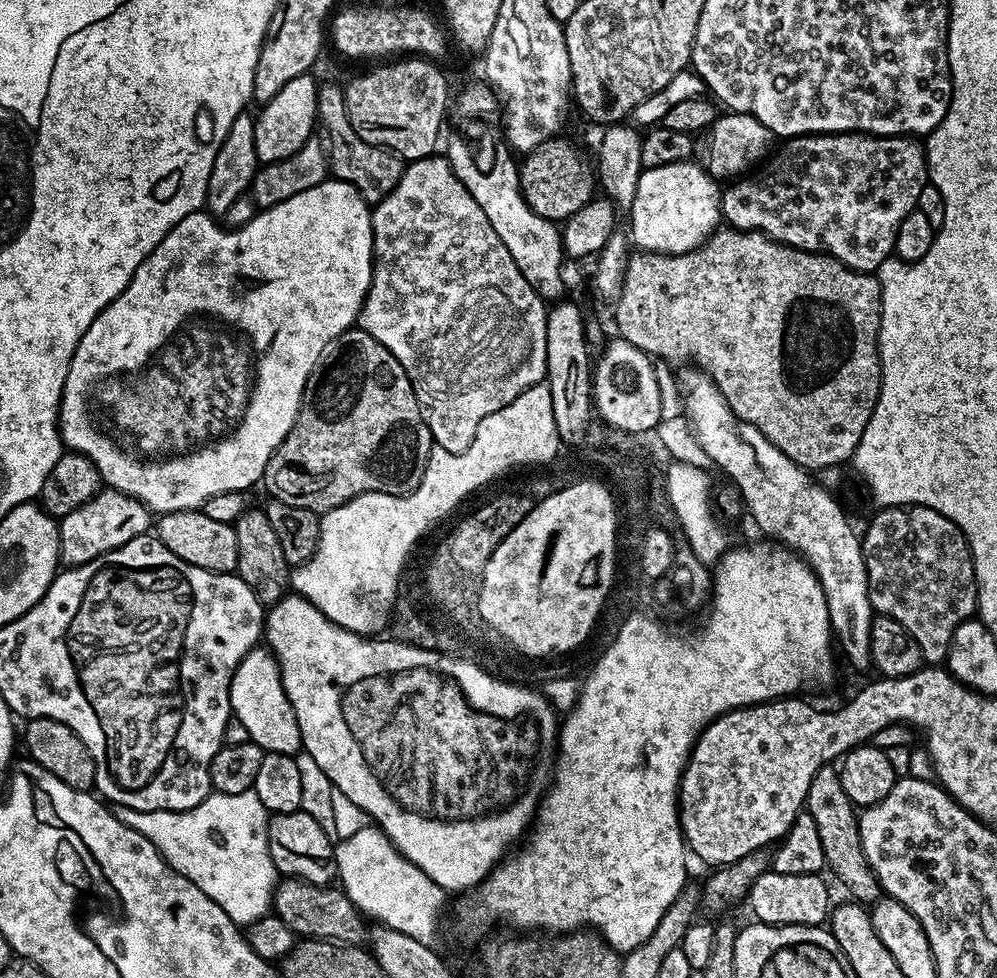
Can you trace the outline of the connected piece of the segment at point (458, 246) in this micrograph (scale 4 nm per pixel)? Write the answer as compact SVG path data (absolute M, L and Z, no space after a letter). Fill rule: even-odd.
M433 154L426 159L411 161L405 167L402 178L398 178L398 186L394 186L394 190L390 190L390 194L381 200L375 201L370 212L370 279L368 293L360 306L359 327L382 342L382 346L386 346L386 350L390 350L390 354L402 362L404 340L410 334L408 320L432 320L436 318L436 312L446 306L444 300L448 298L446 294L450 294L450 286L444 284L446 278L432 276L454 276L454 272L444 272L442 268L454 270L462 266L466 270L486 270L486 264L482 262L494 262L496 286L508 292L508 296L522 310L532 310L532 314L526 316L530 324L534 324L532 328L536 336L536 350L528 364L512 380L504 380L504 384L490 388L490 392L486 388L482 400L470 400L468 396L460 396L456 402L452 402L452 398L432 398L426 405L422 398L418 398L435 447L451 452L464 452L468 449L478 434L478 422L482 422L482 418L494 414L494 410L502 410L502 406L514 402L518 394L545 379L548 371L548 308L542 297L530 286L530 282L526 282L522 270L518 270L514 258L510 258L510 250L506 250L502 238L498 238L494 226L490 226L490 218L482 214L482 206L474 202L470 190L466 190L464 183L454 175L447 159ZM488 246L494 246L494 254L486 254Z

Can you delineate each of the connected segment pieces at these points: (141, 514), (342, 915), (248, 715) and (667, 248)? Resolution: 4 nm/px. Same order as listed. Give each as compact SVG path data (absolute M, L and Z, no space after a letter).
M105 487L94 498L90 498L90 502L78 506L78 510L70 510L70 514L59 517L60 563L64 566L85 564L110 550L126 546L126 542L149 531L152 519L154 520L153 513L142 501L124 492L117 492L114 488Z
M284 878L277 883L276 890L272 893L272 908L274 914L282 918L282 922L286 922L286 926L290 926L290 930L296 933L297 937L357 946L365 943L365 917L339 886L311 884L305 880Z
M257 646L250 649L242 662L238 662L230 682L230 702L232 716L246 726L250 741L256 743L264 753L277 752L296 756L301 751L298 718L280 681L278 662L267 647Z
M695 161L645 168L628 211L631 243L641 251L664 255L692 252L717 231L722 196L719 181Z

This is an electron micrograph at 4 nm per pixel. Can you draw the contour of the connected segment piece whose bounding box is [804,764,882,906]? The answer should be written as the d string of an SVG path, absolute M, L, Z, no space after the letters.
M835 765L819 768L814 780L810 782L805 800L807 811L816 822L818 834L821 835L825 863L834 872L837 880L848 890L853 901L871 906L881 899L880 884L872 868L866 862L860 842L859 819L855 807L846 798L842 789L839 771Z

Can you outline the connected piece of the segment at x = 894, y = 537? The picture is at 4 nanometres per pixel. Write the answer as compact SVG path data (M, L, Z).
M901 504L899 508L880 508L877 513L862 532L873 613L902 622L910 638L918 642L925 665L943 665L954 630L978 612L976 571L968 539L950 518L926 506Z

